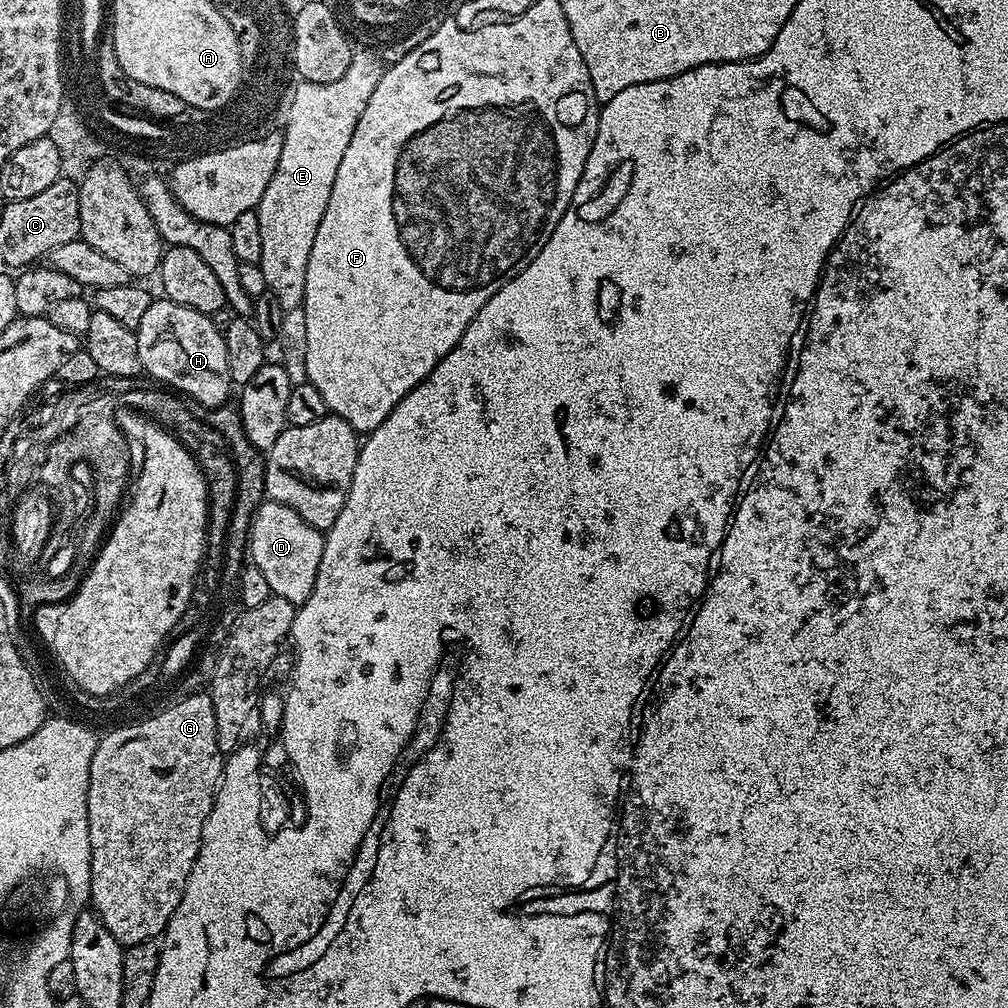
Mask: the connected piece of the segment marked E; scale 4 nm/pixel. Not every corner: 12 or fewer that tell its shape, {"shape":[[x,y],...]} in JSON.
{"shape":[[300,82],[255,209],[267,291],[304,303],[334,174],[370,94]]}

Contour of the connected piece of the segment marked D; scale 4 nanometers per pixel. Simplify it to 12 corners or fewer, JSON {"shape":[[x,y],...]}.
{"shape":[[265,499],[246,541],[271,595],[302,605],[325,533]]}

